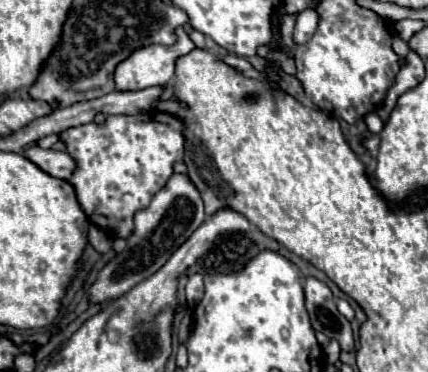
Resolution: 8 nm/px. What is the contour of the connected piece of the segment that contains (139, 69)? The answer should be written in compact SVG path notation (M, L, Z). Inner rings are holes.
M184 30L178 32L180 38L174 46L146 46L144 50L136 50L136 54L132 54L132 58L126 58L124 62L120 62L120 66L116 68L114 80L116 80L116 90L120 92L128 92L128 90L144 90L148 86L160 86L172 80L174 74L174 64L176 58L180 54L188 54L194 48L194 42L186 36Z

